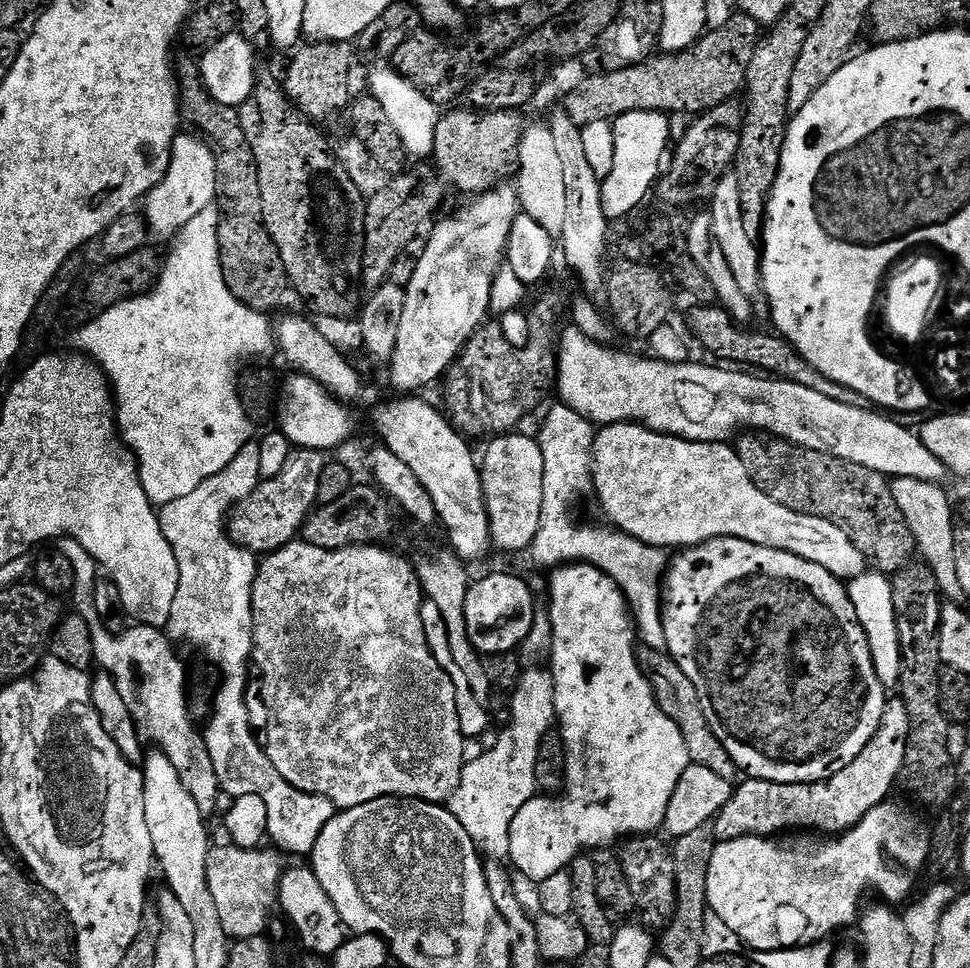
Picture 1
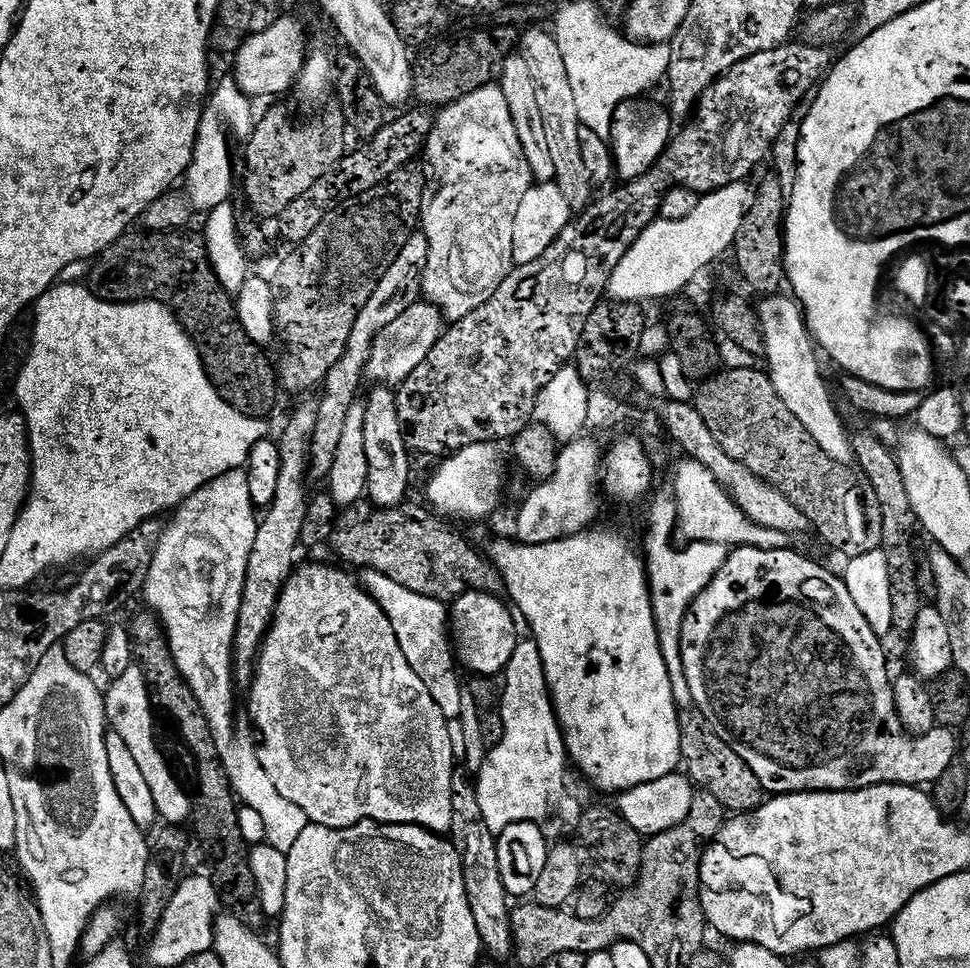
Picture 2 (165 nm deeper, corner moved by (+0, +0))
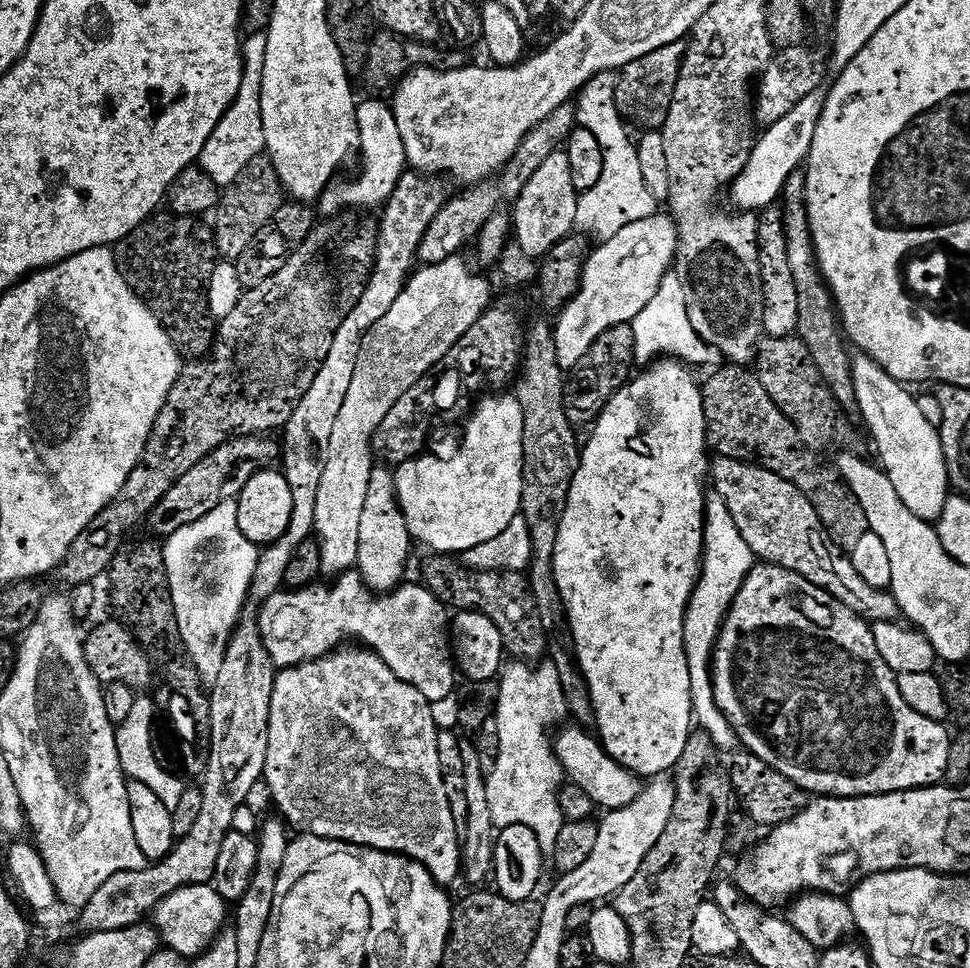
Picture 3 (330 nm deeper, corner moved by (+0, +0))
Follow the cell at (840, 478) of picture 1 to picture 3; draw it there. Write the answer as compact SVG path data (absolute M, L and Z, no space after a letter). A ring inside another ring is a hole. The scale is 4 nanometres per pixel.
M721 366L711 374L713 376L708 381L703 381L702 384L704 417L708 427L708 442L711 451L716 456L744 460L747 464L759 464L760 467L786 478L791 484L798 486L798 490L802 490L802 494L806 494L806 498L812 503L818 518L824 524L824 531L832 537L832 543L837 548L851 550L854 546L858 546L858 538L862 538L862 534L869 532L866 514L863 513L858 498L849 490L835 467L827 468L820 461L823 459L817 453L801 445L799 434L786 418L786 414L782 414L782 410L778 410L774 398L770 398L770 394L766 394L766 386L762 386L760 377L756 375L755 371L744 366Z

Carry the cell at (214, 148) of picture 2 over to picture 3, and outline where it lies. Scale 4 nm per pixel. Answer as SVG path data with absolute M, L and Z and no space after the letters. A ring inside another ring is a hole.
M263 32L248 36L242 44L242 71L240 74L240 89L238 98L230 106L230 110L224 112L222 122L214 130L214 134L208 136L206 146L200 151L199 167L203 168L210 178L222 190L234 183L238 174L254 162L265 151L264 143L266 134L262 130L262 70L266 62L267 35Z

